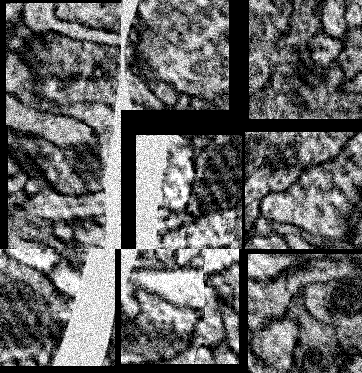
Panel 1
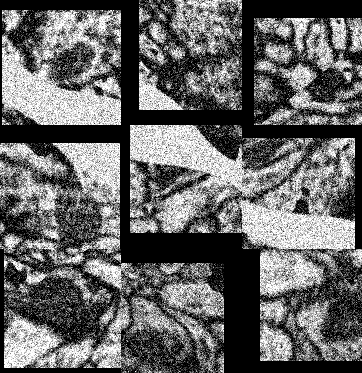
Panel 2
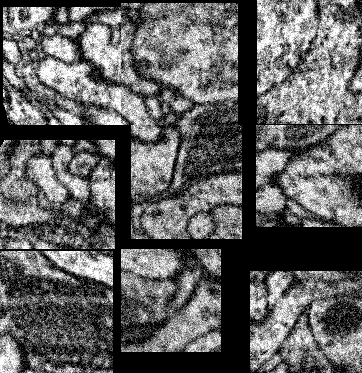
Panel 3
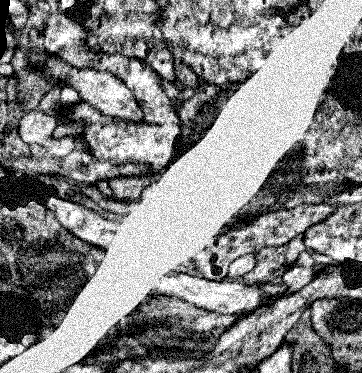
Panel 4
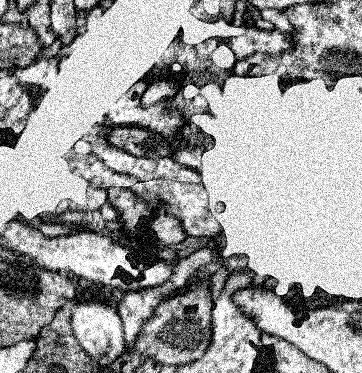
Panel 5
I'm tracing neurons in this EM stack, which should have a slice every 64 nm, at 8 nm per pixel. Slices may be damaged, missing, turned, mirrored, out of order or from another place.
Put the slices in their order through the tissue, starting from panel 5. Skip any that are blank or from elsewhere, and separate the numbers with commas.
5, 2, 1, 4, 3

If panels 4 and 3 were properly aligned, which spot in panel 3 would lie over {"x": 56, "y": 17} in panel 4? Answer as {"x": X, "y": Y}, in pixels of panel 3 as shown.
{"x": 43, "y": 57}

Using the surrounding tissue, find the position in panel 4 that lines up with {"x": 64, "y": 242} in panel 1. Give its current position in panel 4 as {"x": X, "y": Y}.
{"x": 96, "y": 206}

